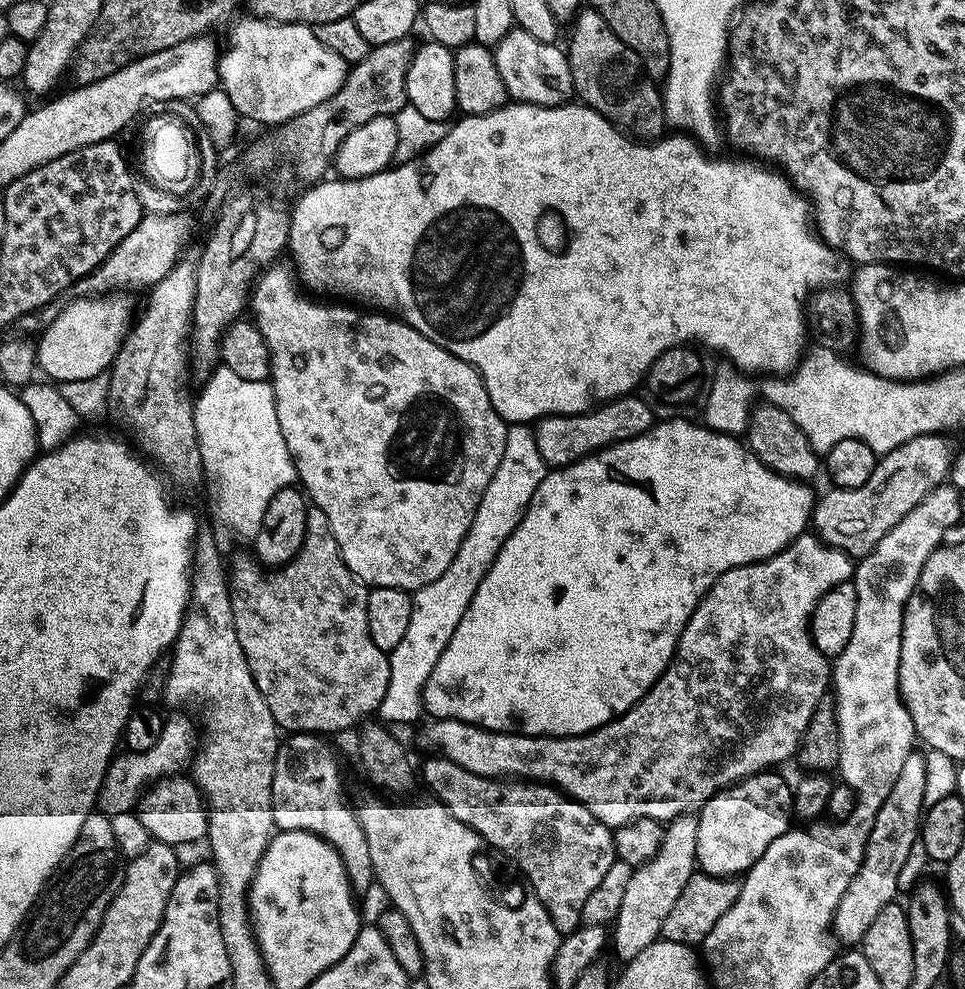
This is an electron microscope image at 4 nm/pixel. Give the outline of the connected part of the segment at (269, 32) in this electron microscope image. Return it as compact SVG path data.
M245 18L240 20L228 32L228 45L223 45L222 51L218 56L218 84L219 87L228 95L230 102L236 108L237 113L241 117L244 116L248 120L257 120L260 124L272 124L268 126L279 126L286 123L290 118L294 118L298 114L302 114L306 110L314 110L314 106L318 106L318 102L326 102L326 98L330 98L330 94L338 94L338 90L342 86L342 82L348 77L349 65L342 58L338 58L338 54L334 54L334 50L329 50L327 46L322 46L322 42L318 42L315 31L306 24L279 24L276 21L260 20L255 18Z

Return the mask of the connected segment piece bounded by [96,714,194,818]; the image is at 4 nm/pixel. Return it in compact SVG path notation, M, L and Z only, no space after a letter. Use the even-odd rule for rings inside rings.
M172 714L172 717L169 715L164 722L162 738L154 742L150 750L141 752L124 750L113 756L111 762L108 763L100 792L96 796L99 811L109 818L114 814L126 814L133 811L139 805L140 797L157 780L183 773L189 767L194 756L194 744L192 748L192 724L184 716L187 715Z

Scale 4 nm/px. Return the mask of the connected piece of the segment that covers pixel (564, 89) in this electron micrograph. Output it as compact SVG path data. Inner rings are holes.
M515 27L506 34L506 38L502 38L502 42L496 44L494 51L498 78L502 78L502 86L506 86L513 101L549 108L573 99L568 53L559 43L538 42L538 38L526 34L526 30Z

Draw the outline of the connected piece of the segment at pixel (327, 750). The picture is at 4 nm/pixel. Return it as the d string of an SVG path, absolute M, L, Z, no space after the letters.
M310 732L289 735L274 762L272 809L281 832L309 832L320 836L342 858L353 893L368 892L376 884L374 862L370 862L370 842L358 822L353 805L344 797L344 776L327 739Z

